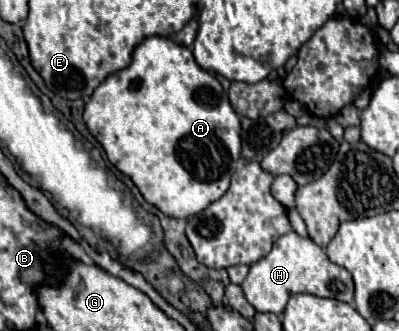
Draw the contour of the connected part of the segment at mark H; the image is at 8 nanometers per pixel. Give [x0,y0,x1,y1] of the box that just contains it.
[242,233,354,315]

